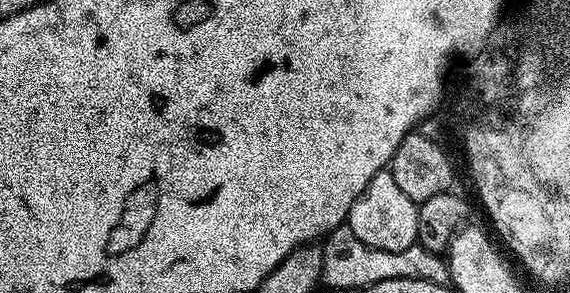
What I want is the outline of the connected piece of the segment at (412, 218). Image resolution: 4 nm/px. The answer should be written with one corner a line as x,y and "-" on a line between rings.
385,168
379,170
370,180
370,184
365,188
364,194
350,208
348,213
347,224
353,229
354,236
358,237
362,242
374,249
384,249
386,252
402,252
403,249
417,245
418,234
418,218
417,203
410,200
410,196
406,196
406,192
402,192
402,188
398,188
397,182
394,181
391,169

